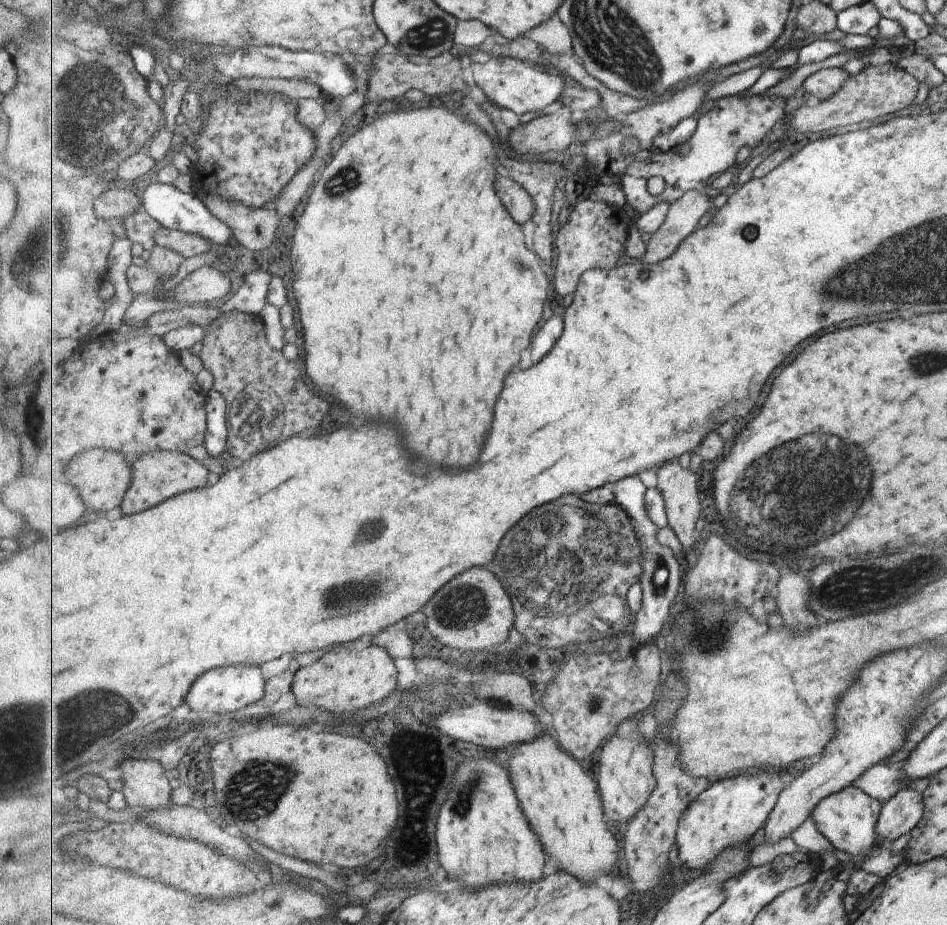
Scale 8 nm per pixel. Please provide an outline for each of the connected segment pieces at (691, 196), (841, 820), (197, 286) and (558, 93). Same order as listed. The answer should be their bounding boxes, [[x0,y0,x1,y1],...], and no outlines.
[[641,191,712,264],[810,785,881,856],[173,266,230,304],[471,56,566,115]]

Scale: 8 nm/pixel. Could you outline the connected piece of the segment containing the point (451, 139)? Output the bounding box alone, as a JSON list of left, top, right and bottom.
[288,106,549,466]

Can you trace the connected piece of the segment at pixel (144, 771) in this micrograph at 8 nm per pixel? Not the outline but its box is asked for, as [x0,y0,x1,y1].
[117,757,173,810]

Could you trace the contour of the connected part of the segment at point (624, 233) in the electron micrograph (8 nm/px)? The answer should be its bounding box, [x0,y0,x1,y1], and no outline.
[554,199,629,296]

